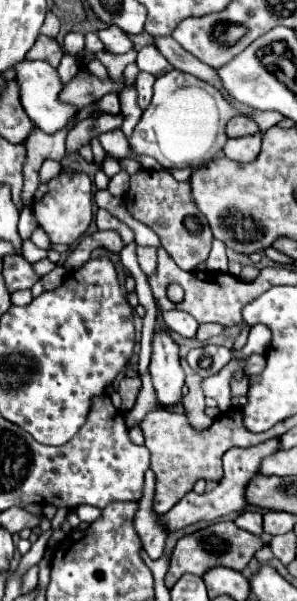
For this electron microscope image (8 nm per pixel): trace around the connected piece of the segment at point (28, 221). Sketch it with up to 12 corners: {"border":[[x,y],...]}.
{"border":[[31,205],[23,209],[19,219],[21,239],[29,239],[37,227]]}

